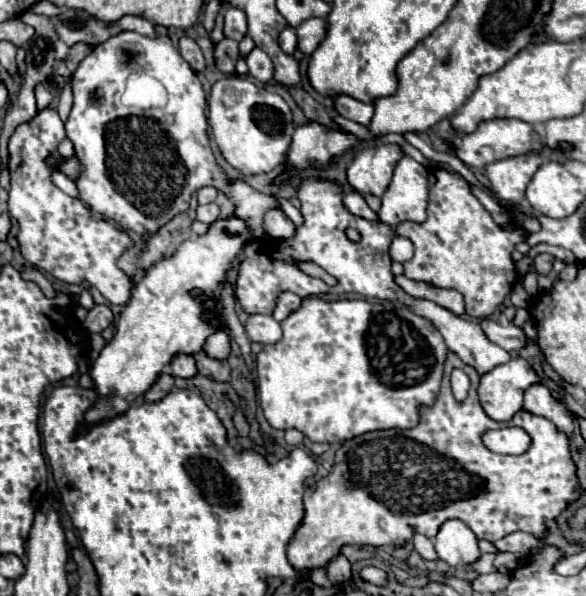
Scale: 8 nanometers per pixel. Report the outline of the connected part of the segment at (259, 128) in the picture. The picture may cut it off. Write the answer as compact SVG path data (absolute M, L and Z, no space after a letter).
M236 75L220 79L212 85L208 99L208 123L224 159L244 175L270 173L276 169L290 147L294 125L286 101L266 89L256 87L248 79Z

